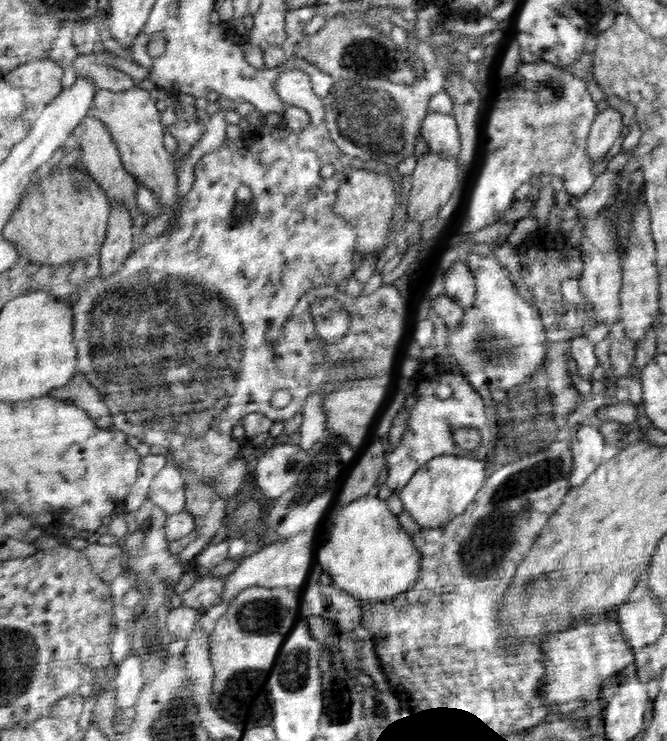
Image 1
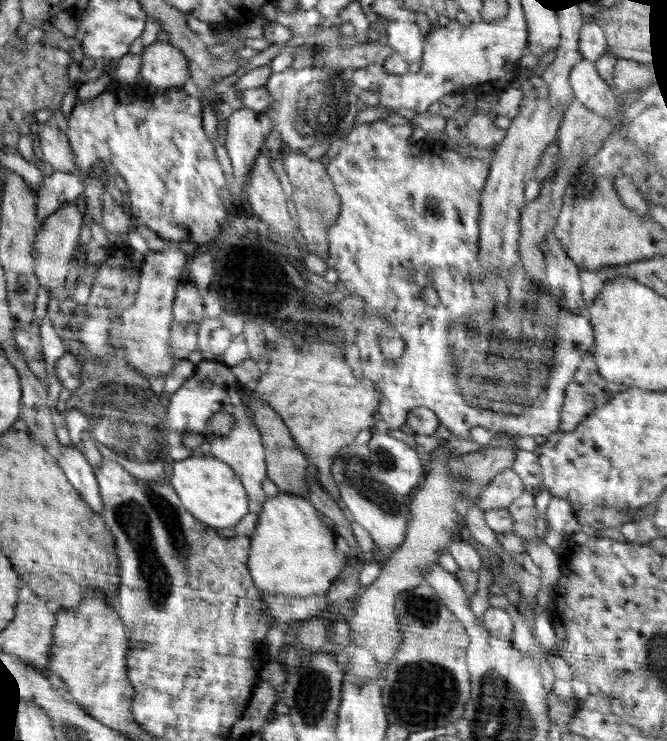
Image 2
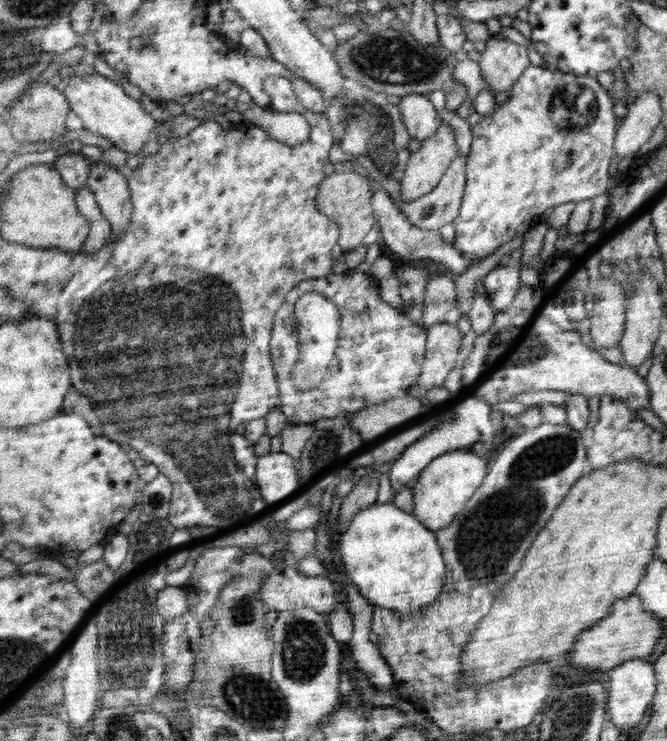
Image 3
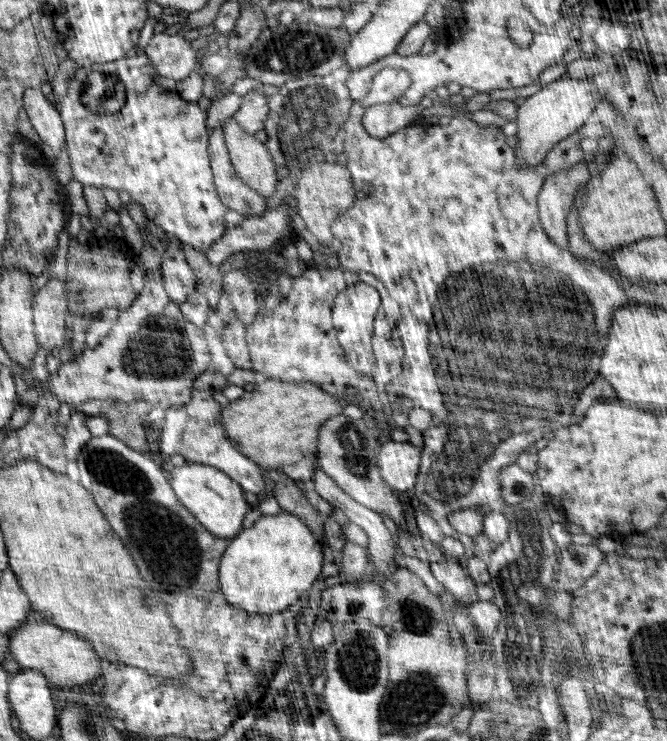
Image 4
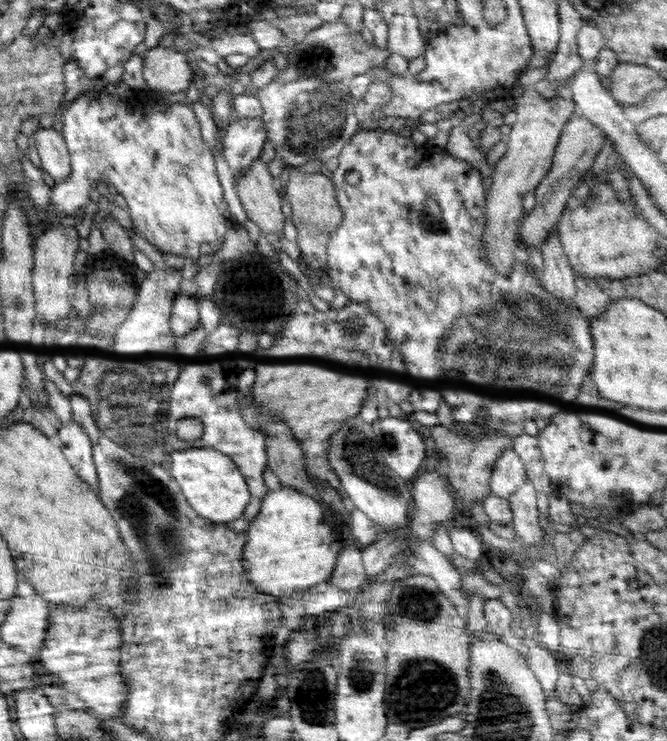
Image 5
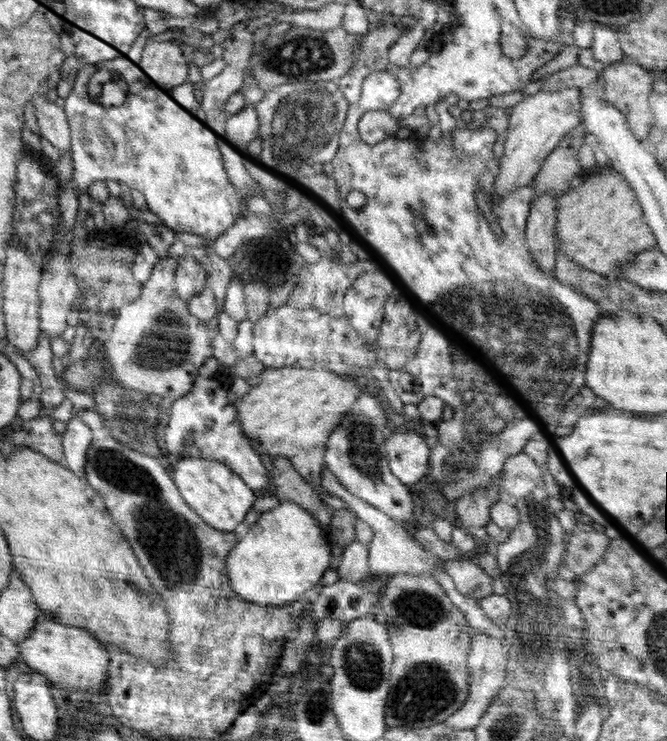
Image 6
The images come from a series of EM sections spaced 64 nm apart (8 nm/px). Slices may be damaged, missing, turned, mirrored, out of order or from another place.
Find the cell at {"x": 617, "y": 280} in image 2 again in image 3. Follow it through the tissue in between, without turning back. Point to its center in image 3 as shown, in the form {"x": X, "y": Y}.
{"x": 18, "y": 376}

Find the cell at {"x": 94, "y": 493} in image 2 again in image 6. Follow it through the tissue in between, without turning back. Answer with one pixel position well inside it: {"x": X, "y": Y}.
{"x": 76, "y": 442}

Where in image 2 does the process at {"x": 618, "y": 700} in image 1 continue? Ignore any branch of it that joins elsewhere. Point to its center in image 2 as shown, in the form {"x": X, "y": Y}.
{"x": 37, "y": 739}

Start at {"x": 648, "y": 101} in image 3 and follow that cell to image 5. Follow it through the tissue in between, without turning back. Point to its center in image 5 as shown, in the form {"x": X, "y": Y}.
{"x": 48, "y": 144}

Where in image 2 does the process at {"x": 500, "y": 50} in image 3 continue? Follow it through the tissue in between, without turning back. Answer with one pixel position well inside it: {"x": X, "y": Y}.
{"x": 163, "y": 67}

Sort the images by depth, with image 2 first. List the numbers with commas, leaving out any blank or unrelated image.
2, 5, 1, 6, 4, 3

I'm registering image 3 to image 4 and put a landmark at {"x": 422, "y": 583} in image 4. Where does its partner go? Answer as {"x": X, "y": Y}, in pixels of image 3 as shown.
{"x": 235, "y": 571}

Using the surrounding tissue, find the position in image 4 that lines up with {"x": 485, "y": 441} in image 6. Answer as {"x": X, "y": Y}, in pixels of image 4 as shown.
{"x": 475, "y": 452}

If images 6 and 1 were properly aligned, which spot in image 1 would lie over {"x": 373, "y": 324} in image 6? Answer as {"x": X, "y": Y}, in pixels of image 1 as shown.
{"x": 321, "y": 342}

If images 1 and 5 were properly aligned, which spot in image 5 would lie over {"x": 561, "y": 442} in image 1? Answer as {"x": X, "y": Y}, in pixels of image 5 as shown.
{"x": 99, "y": 431}

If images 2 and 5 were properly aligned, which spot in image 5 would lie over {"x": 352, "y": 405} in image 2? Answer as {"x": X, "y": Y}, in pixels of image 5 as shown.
{"x": 354, "y": 385}

